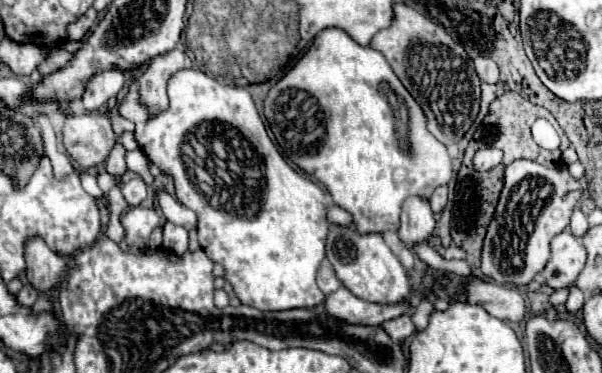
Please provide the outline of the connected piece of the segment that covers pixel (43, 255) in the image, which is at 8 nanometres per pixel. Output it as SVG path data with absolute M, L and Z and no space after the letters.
M41 236L27 238L25 242L25 262L27 262L27 280L37 290L45 292L57 284L61 270L65 268L65 258L57 256Z

